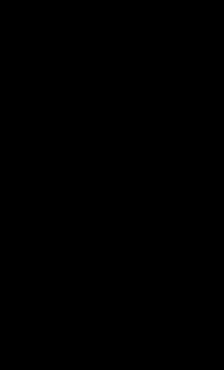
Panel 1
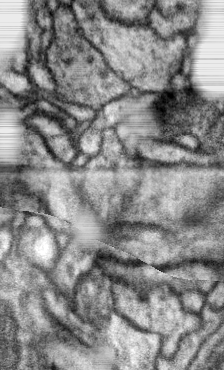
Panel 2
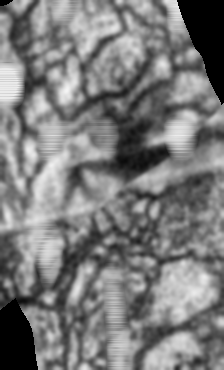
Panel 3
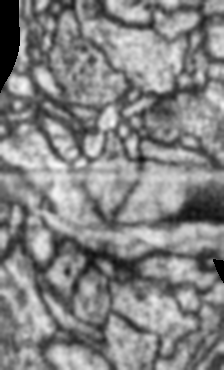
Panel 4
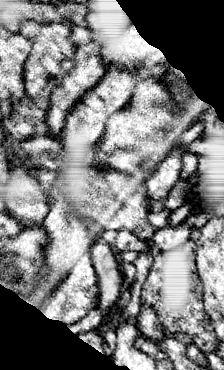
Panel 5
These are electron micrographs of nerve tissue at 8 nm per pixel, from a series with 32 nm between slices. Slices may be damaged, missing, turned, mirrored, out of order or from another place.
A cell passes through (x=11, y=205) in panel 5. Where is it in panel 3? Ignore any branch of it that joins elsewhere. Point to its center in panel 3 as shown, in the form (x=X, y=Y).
(x=31, y=153)

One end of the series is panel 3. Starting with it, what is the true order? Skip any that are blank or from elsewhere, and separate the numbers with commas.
3, 4, 2, 5

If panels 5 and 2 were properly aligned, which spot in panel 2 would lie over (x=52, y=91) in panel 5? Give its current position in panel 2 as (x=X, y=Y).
(x=134, y=288)

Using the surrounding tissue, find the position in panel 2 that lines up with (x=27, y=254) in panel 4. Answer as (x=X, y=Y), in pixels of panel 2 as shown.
(x=29, y=254)

